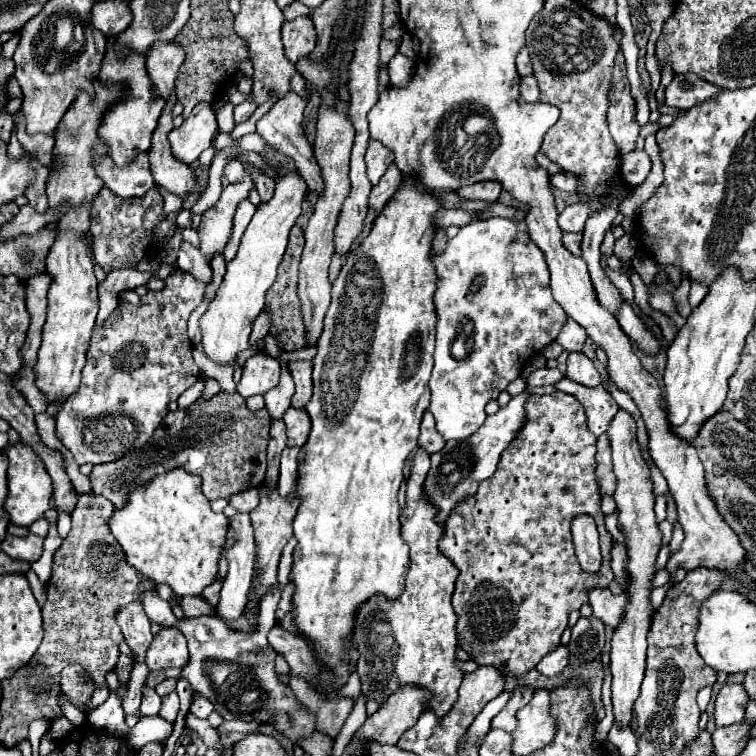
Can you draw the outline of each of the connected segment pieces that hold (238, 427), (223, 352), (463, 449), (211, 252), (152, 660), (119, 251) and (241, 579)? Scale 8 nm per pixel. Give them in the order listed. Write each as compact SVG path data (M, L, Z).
M219 391L211 399L199 399L187 409L169 411L163 423L155 429L147 447L141 451L131 451L117 461L95 465L91 473L93 491L97 495L105 495L115 509L121 509L127 505L129 489L145 485L155 475L183 467L185 471L203 477L203 491L207 499L213 501L217 497L231 497L263 483L267 469L265 451L269 427L271 417L265 407L253 413L247 409L245 399L239 393Z
M299 171L279 175L273 199L257 207L249 227L241 237L241 245L235 259L227 263L227 273L223 277L221 287L217 289L217 297L209 303L205 315L199 321L203 331L201 345L217 365L229 365L227 361L235 361L237 353L249 347L249 333L253 329L253 321L263 311L265 293L275 283L277 267L283 259L289 231L303 211L301 205L305 195L307 183L299 175Z
M527 393L513 397L507 407L499 409L495 415L489 415L485 419L485 423L469 439L447 441L443 451L431 455L431 469L429 469L427 479L423 483L423 493L425 493L425 499L437 509L435 521L439 525L445 525L453 507L459 505L461 501L467 501L469 497L473 497L479 483L489 479L497 471L497 463L499 463L501 453L507 449L511 439L519 433L519 429L525 423L523 405L525 405L527 397L529 397Z
M245 169L245 177L223 189L219 201L201 215L201 225L197 229L199 251L207 261L213 261L215 255L223 255L233 233L233 213L237 211L237 205L249 197L253 187L255 181L251 171Z
M177 627L161 629L147 649L145 663L151 671L161 671L167 667L183 667L189 661L187 639Z
M103 187L93 201L93 207L91 207L91 229L89 231L93 235L93 259L95 259L95 263L99 263L107 273L113 269L135 267L145 257L147 249L153 247L153 227L161 219L163 219L163 197L155 187L141 197L129 197L129 199L117 197L113 191Z
M237 513L229 519L229 529L235 535L235 543L227 551L229 573L221 589L221 599L217 605L217 615L227 619L239 619L247 605L247 593L255 563L255 541L249 513Z

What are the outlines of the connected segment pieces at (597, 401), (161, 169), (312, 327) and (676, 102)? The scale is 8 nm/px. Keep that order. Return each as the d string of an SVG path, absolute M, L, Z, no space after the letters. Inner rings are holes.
M563 377L557 385L557 391L573 395L585 409L587 415L587 427L593 435L603 435L609 429L609 423L613 421L615 413L619 411L619 405L613 401L613 397L599 385L599 387L579 387L579 383L571 383L571 379Z
M173 91L163 107L157 129L153 131L153 139L151 139L151 147L149 147L149 161L151 161L151 171L155 177L155 183L173 195L179 195L181 199L187 199L191 193L195 193L197 171L191 169L191 165L173 157L173 153L171 153L167 133L173 129L175 103L177 103L177 97Z
M301 59L297 63L297 71L301 71L301 75L305 77L307 85L311 89L315 89L321 95L321 105L319 105L319 119L317 119L317 133L315 133L315 143L313 143L313 151L315 157L323 169L323 179L325 179L325 191L319 197L315 211L309 219L309 225L305 229L305 249L303 249L303 259L299 263L299 285L297 285L297 293L299 293L299 301L301 301L301 317L307 329L307 345L315 345L321 331L323 331L323 319L325 313L329 309L331 303L331 283L329 283L329 263L331 263L331 255L335 251L335 243L333 243L333 231L337 225L337 217L343 205L343 199L347 197L347 191L351 189L349 185L349 155L351 155L351 147L353 147L353 135L355 129L351 127L351 121L347 119L347 103L337 101L335 95L331 95L327 91L327 85L331 81L331 73L325 67L325 63L311 63L309 59Z
M695 73L675 75L671 85L665 89L665 105L687 111L693 105L717 97L719 91L719 87L707 83L705 79L699 79Z

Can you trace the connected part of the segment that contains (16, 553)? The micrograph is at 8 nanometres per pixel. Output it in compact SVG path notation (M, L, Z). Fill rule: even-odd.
M29 533L27 537L7 535L7 539L3 541L3 551L13 559L23 559L23 561L33 563L43 553L43 539L33 533Z

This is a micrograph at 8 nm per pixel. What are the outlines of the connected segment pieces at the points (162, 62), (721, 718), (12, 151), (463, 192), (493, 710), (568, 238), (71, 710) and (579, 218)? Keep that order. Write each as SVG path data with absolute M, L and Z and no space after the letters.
M175 41L153 43L147 51L147 73L155 85L159 97L165 97L173 91L179 67L185 59L185 51Z
M727 683L715 699L715 723L717 723L717 727L727 727L727 725L739 723L745 715L747 701L749 701L749 695L747 695L743 685Z
M13 129L13 133L11 133L11 141L9 141L9 145L7 145L7 153L9 153L9 157L13 157L13 159L21 159L21 157L27 155L27 151L23 149L23 145L21 145L19 139L17 139L17 131L15 131L15 129Z
M485 181L485 183L475 183L471 187L461 187L457 193L461 199L479 199L479 201L495 203L501 193L501 187L495 181Z
M503 691L501 697L497 697L495 701L491 701L477 717L475 721L471 723L467 735L465 735L465 741L477 741L477 739L483 739L487 735L487 731L491 729L491 719L501 711L501 707L507 703L511 691Z
M563 233L563 245L565 245L573 255L581 255L579 243L581 243L581 233Z
M61 695L61 697L59 697L59 705L61 705L61 709L63 709L65 717L71 721L71 725L73 725L75 729L77 729L77 727L81 727L81 725L85 723L87 713L79 711L71 701L67 701L67 697L65 697L65 695Z
M599 201L569 205L563 213L559 213L559 227L563 231L583 231L585 221L591 217L593 211L599 211L599 207L603 207Z

